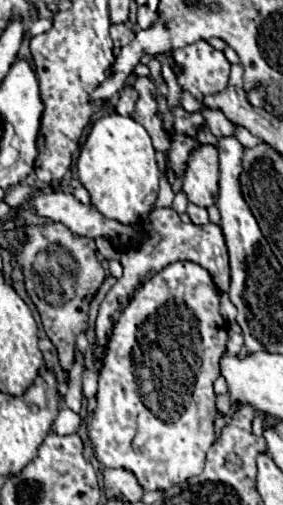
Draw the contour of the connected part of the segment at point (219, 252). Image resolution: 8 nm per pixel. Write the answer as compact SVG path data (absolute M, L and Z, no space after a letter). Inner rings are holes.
M161 208L161 210L153 210L149 214L149 218L145 220L145 232L147 238L143 238L135 248L127 250L121 258L121 266L123 266L123 278L107 292L105 300L99 306L99 316L97 316L97 326L95 326L95 334L97 334L97 342L101 346L107 344L107 338L113 330L113 324L117 322L117 318L121 316L125 304L129 304L129 300L133 298L133 294L137 292L137 288L141 284L145 284L149 278L153 278L161 268L165 268L171 262L177 260L191 260L199 266L203 266L205 270L209 270L209 274L213 276L213 282L217 284L217 288L221 292L229 290L229 260L227 260L227 246L221 234L221 228L217 224L205 224L205 226L195 226L195 224L185 224L181 222L181 218L177 216L175 210L171 208Z

